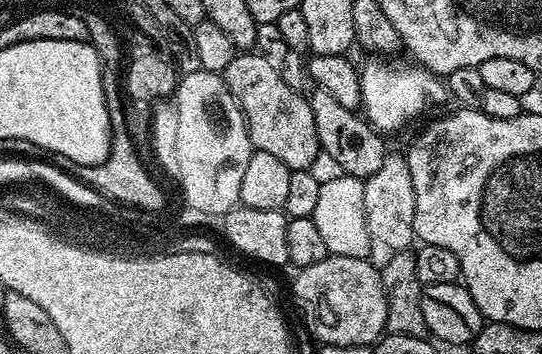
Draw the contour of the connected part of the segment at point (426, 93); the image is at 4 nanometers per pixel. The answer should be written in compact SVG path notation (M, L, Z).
M372 60L361 67L363 115L369 124L381 134L396 132L404 128L415 116L420 116L431 104L440 104L446 98L446 84L436 73L427 68L408 64L387 64L384 60Z

